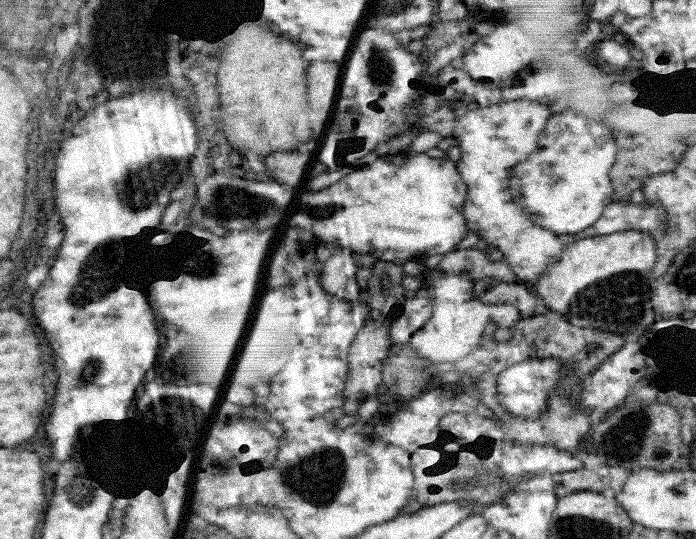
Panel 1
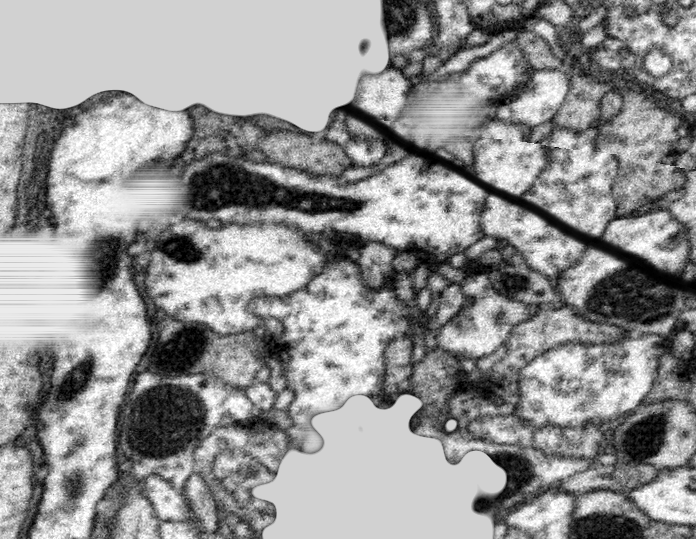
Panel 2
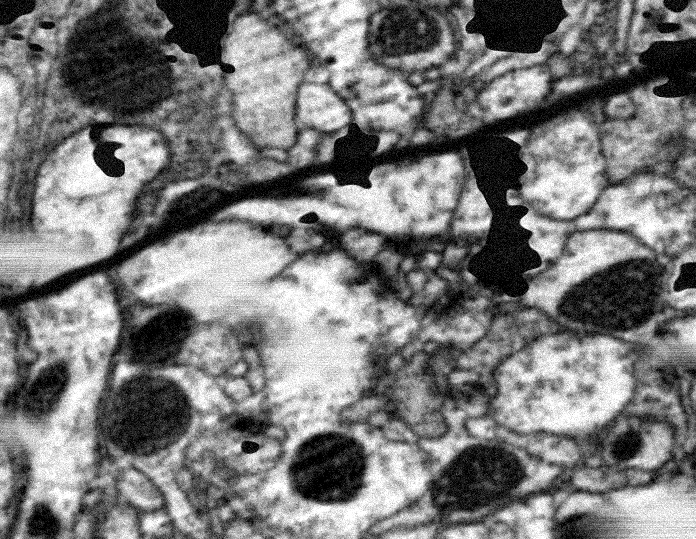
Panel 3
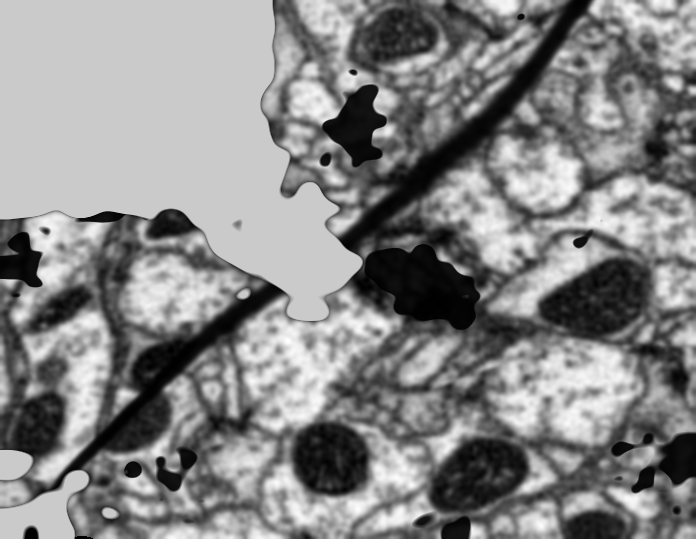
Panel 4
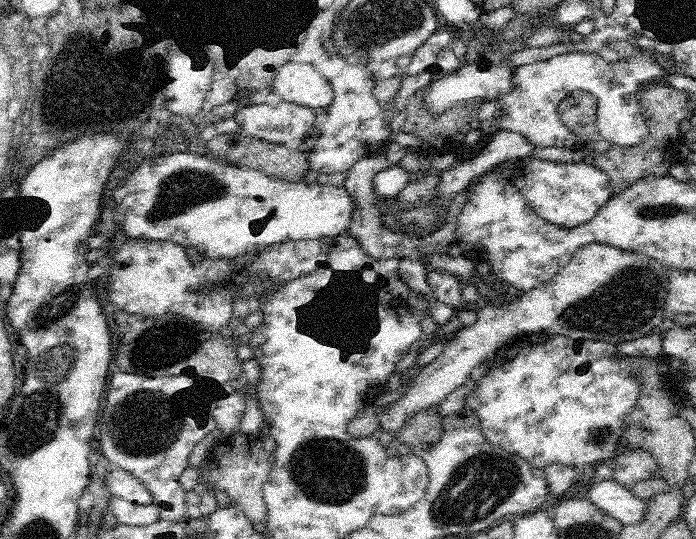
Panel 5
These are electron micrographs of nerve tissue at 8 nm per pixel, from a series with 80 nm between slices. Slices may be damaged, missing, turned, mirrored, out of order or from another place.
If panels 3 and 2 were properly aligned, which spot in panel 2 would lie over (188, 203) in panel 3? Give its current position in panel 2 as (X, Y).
(197, 177)

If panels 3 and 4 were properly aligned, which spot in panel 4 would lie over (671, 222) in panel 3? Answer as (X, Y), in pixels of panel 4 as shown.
(655, 225)

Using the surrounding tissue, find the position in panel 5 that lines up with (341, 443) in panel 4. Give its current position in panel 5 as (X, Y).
(341, 456)

